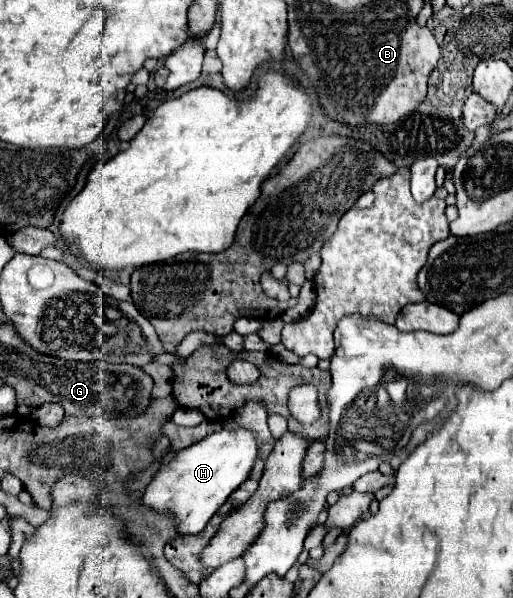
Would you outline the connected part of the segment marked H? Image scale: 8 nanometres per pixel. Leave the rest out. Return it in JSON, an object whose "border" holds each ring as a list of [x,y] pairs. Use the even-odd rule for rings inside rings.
{"border":[[[240,423],[234,429],[216,431],[178,451],[170,463],[162,465],[152,483],[146,487],[142,501],[158,513],[174,513],[180,533],[200,533],[218,507],[228,499],[228,495],[250,477],[256,459],[258,443],[254,429]]]}

